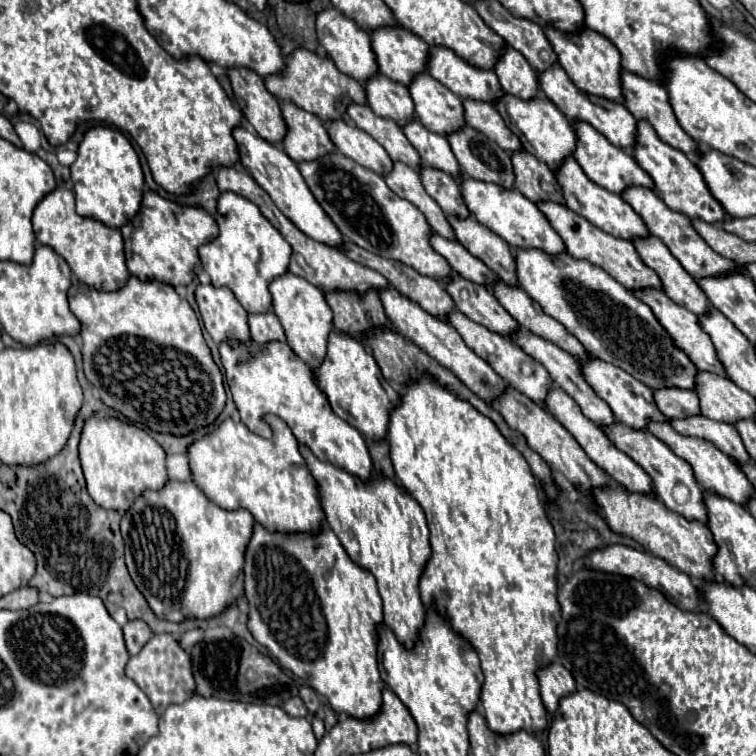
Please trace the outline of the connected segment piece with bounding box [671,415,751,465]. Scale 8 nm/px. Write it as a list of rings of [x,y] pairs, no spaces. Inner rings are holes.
[[[703,415],[697,417],[685,417],[685,419],[673,419],[671,427],[689,437],[699,437],[703,441],[713,443],[719,451],[729,455],[739,465],[747,465],[751,461],[749,453],[745,451],[745,445],[737,433],[737,429],[729,423],[719,423],[713,419],[707,419]]]

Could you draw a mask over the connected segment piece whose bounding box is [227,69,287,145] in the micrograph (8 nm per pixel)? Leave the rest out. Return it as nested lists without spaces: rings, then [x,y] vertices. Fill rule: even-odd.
[[[229,69],[227,75],[247,121],[265,141],[281,145],[287,129],[281,117],[279,101],[267,91],[265,81],[261,77],[257,79],[257,73],[251,69]]]

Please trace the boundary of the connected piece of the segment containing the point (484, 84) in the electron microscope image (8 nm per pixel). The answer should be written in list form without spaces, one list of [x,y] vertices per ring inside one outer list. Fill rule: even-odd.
[[[433,47],[429,57],[429,75],[443,83],[461,99],[497,103],[497,97],[505,93],[497,81],[495,71],[485,71],[471,67],[459,59],[451,49]]]

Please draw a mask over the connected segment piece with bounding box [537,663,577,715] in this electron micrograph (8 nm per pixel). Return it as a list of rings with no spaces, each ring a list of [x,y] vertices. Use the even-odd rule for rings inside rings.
[[[551,663],[549,667],[539,669],[537,677],[541,685],[543,703],[551,715],[557,711],[561,697],[567,697],[577,691],[573,675],[561,663]]]

